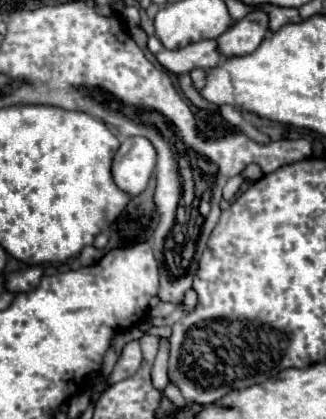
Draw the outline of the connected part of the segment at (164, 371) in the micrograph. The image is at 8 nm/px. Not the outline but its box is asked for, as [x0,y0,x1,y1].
[152,339,170,393]

